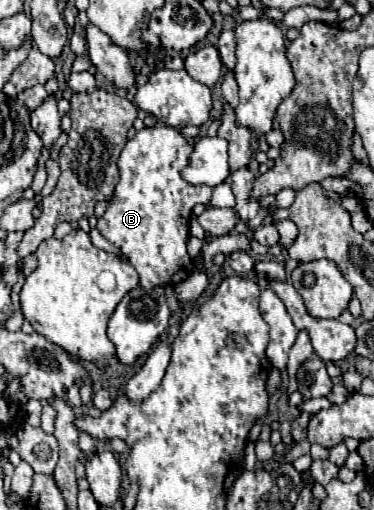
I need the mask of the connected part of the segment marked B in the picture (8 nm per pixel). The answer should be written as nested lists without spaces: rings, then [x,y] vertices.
[[[160,125],[160,127],[144,127],[136,131],[132,139],[124,145],[118,167],[120,167],[120,181],[116,185],[114,197],[106,209],[106,213],[98,219],[96,229],[104,239],[114,243],[126,257],[132,267],[136,267],[140,275],[140,285],[150,291],[156,285],[176,285],[186,275],[190,275],[196,265],[186,253],[186,241],[188,241],[188,223],[190,223],[190,213],[196,203],[210,203],[212,189],[208,185],[190,185],[184,181],[182,171],[190,161],[194,147],[182,137],[182,133],[174,127]]]

